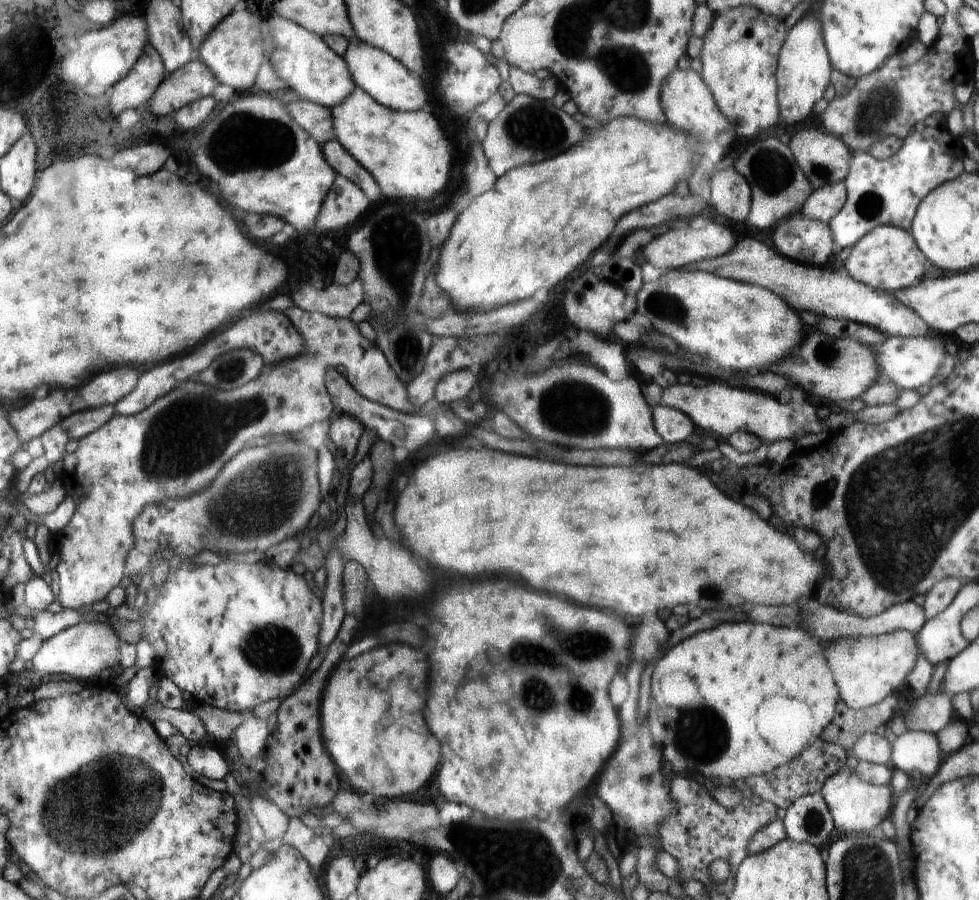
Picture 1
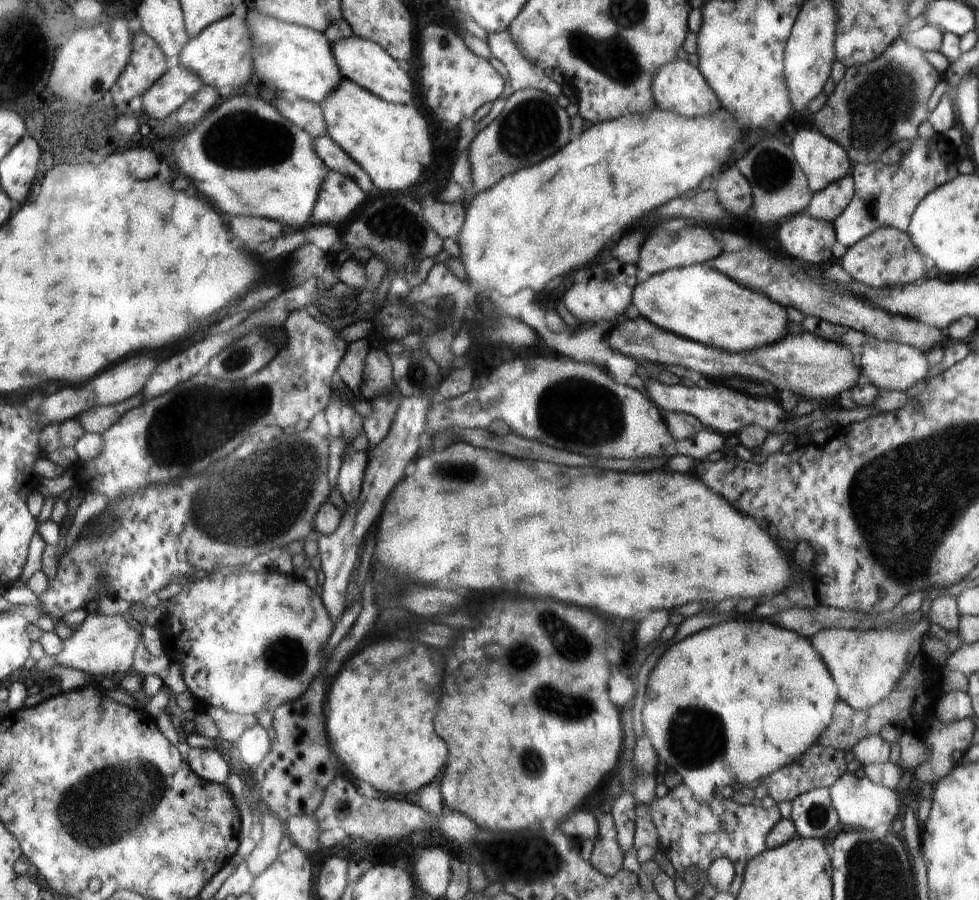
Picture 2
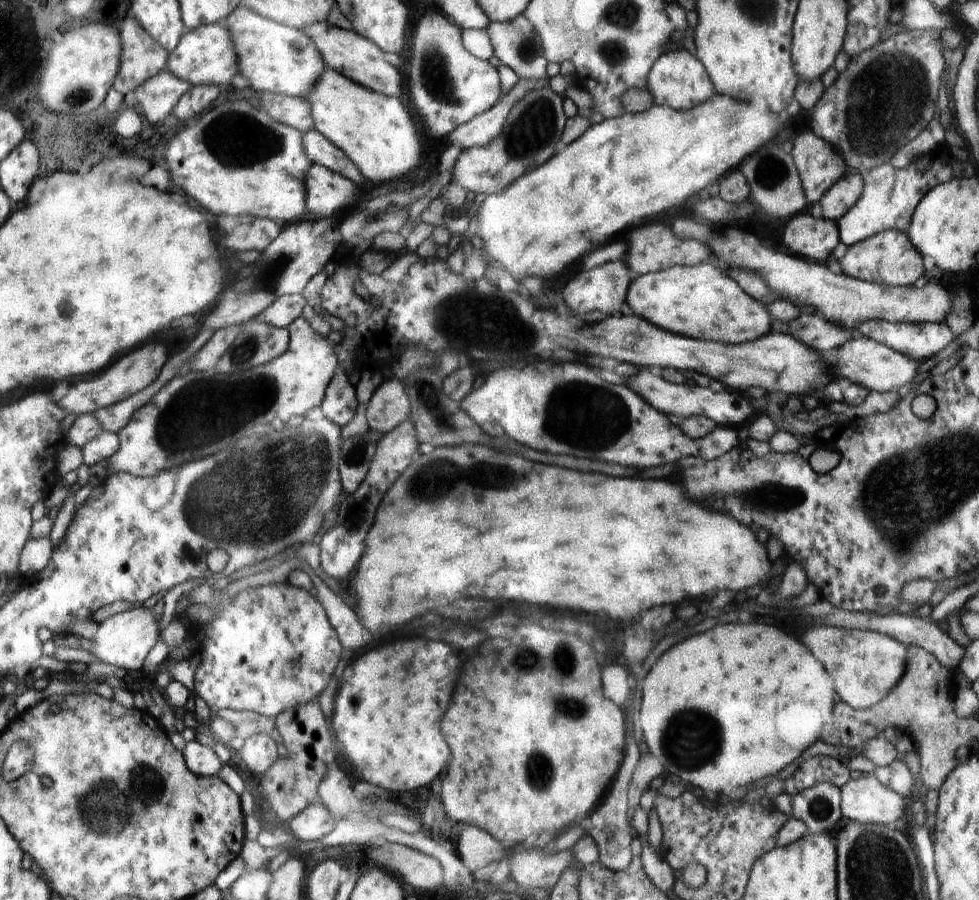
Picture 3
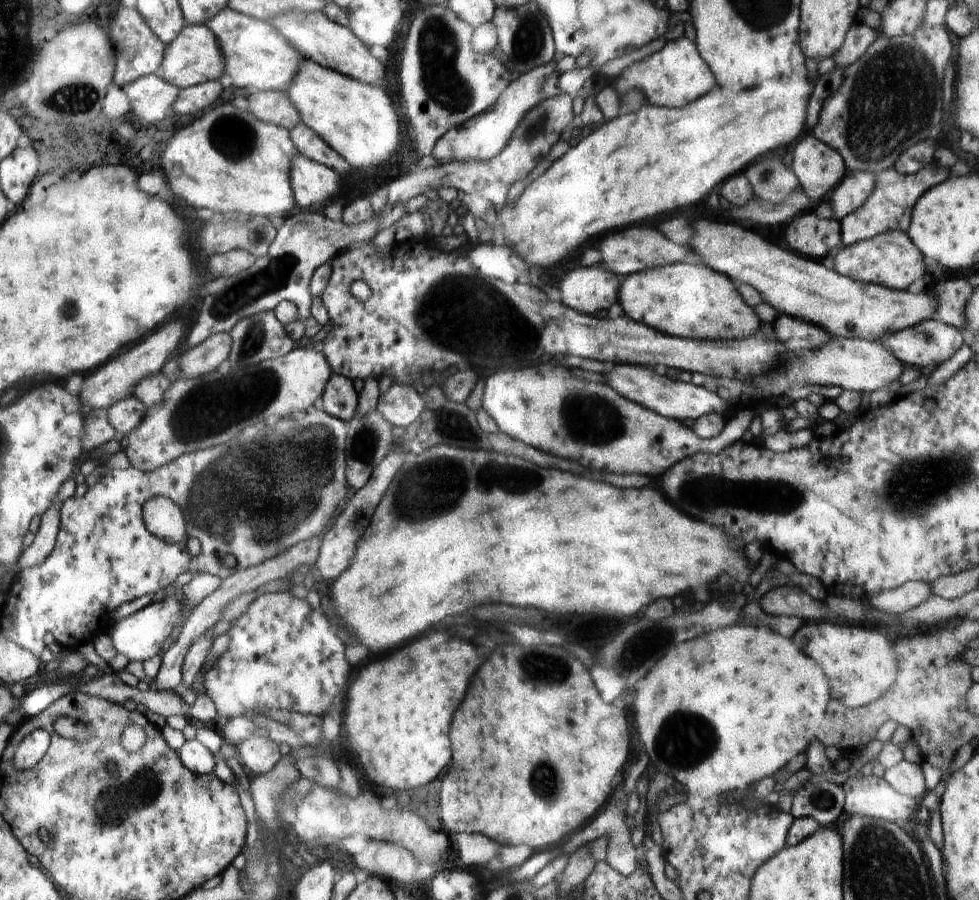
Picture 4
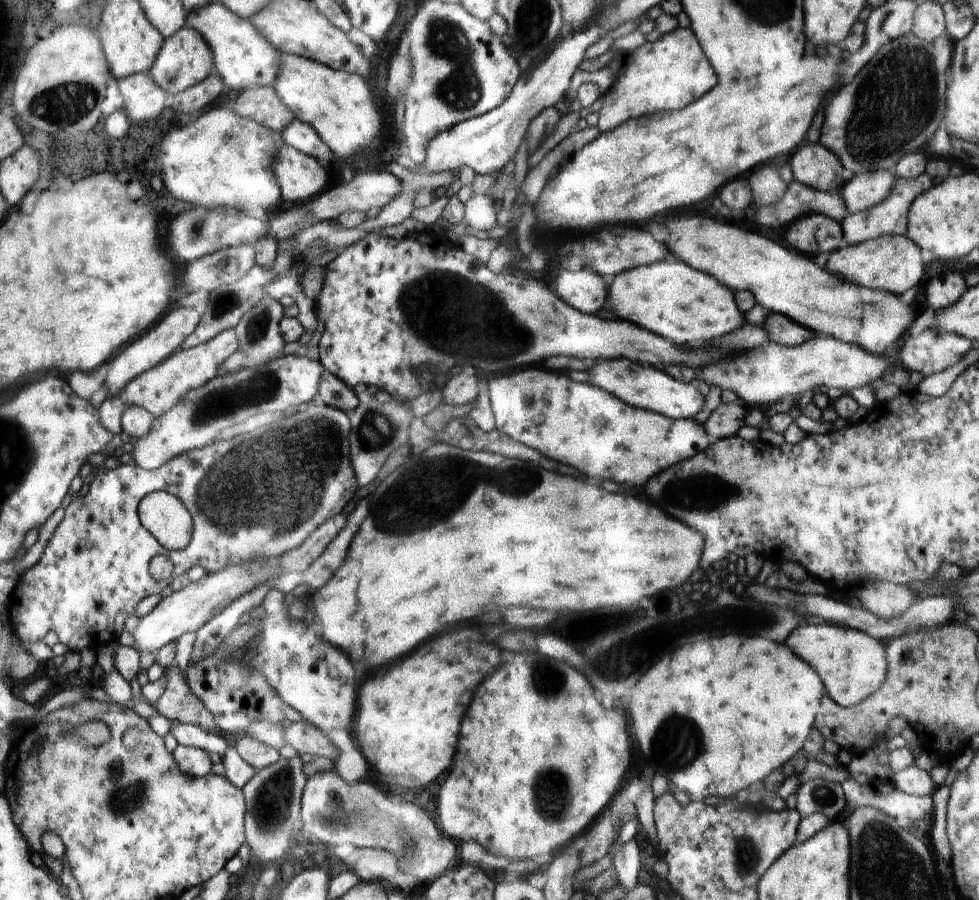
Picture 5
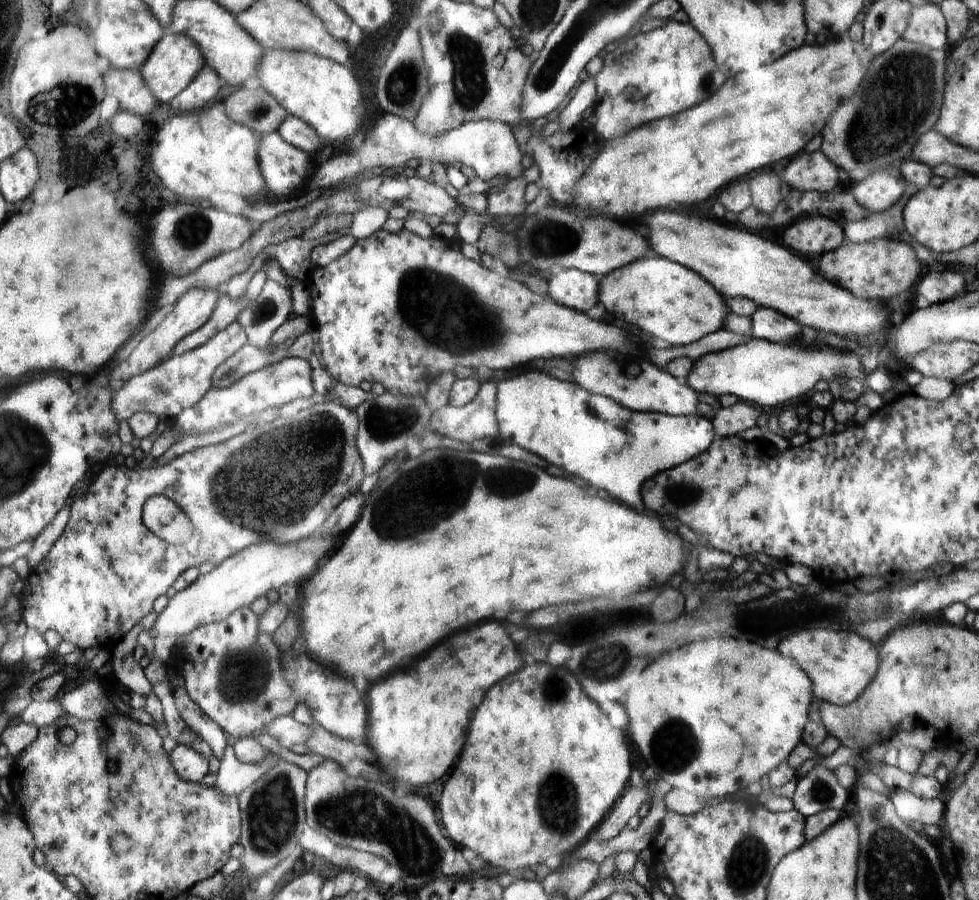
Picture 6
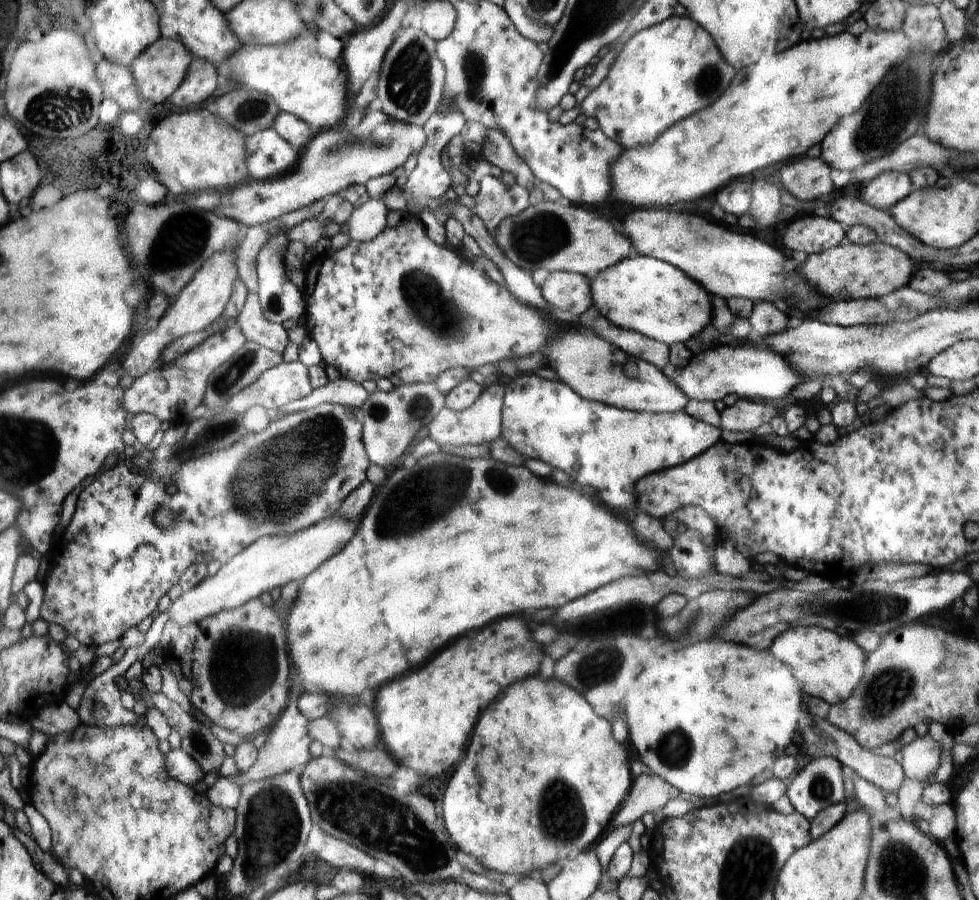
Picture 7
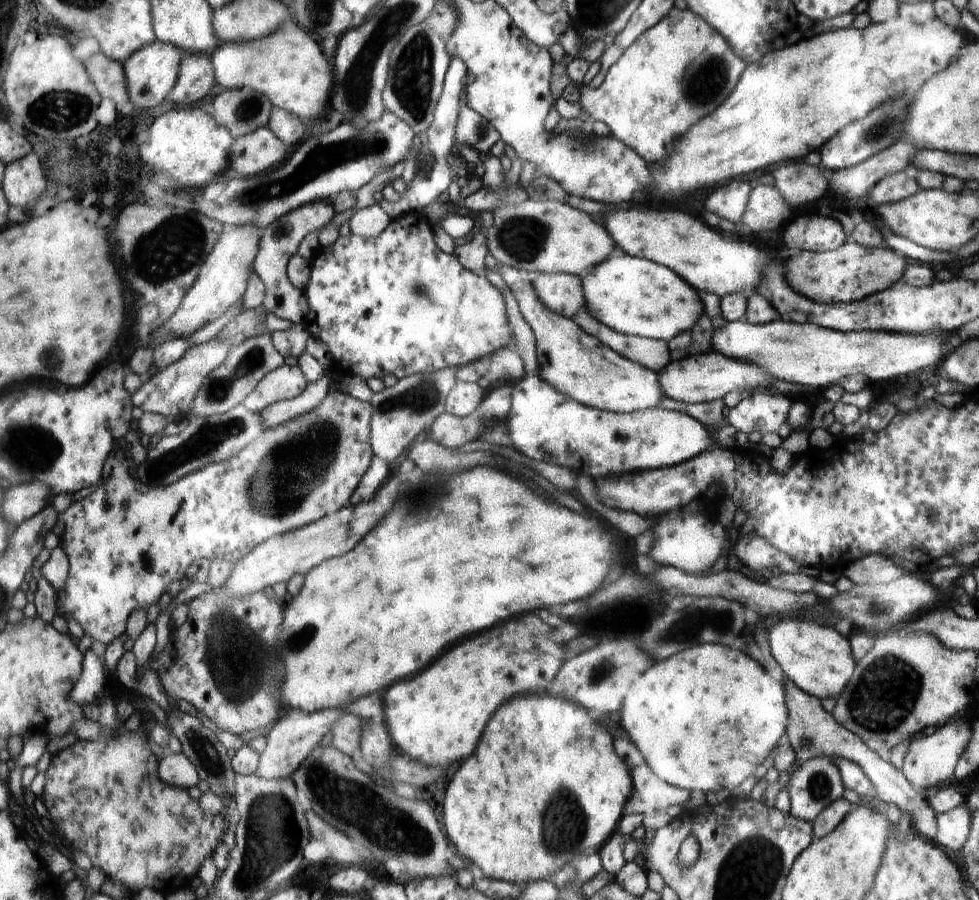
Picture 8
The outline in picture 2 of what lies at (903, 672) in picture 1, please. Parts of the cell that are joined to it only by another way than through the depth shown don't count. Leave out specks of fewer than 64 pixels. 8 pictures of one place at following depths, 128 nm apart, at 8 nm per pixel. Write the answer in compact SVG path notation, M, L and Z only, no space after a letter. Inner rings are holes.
M923 614L923 617L916 620L912 627L905 626L902 630L896 630L896 628L870 629L867 631L858 629L822 629L822 632L818 632L812 638L812 644L816 644L816 650L824 656L824 664L830 669L835 683L839 685L840 698L848 706L857 711L875 707L902 682L903 676L910 670L916 654L921 652L922 638L931 626L931 620L926 616L928 614Z

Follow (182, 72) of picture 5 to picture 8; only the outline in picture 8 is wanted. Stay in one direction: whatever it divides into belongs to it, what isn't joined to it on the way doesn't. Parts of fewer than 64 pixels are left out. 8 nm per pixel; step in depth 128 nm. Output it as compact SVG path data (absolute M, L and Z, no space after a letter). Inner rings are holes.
M158 40L131 56L125 64L125 69L128 72L132 100L138 108L154 108L154 106L160 106L168 98L168 94L179 83L180 69L185 55L184 50L174 43L164 43Z

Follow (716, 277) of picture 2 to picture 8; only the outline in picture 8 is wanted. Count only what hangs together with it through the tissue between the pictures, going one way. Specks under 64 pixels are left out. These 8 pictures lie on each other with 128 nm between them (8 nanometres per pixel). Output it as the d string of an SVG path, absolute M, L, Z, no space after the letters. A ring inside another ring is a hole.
M618 249L581 280L586 310L602 324L619 333L662 338L667 342L680 332L680 328L682 332L690 330L702 310L696 292L682 278L678 280L670 268L619 252Z

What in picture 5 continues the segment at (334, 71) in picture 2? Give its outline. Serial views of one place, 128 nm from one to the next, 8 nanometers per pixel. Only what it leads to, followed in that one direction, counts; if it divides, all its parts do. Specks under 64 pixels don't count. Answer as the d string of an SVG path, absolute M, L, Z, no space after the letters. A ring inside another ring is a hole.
M216 3L201 8L200 10L189 13L187 26L199 30L209 42L212 50L215 52L216 72L218 72L228 87L242 92L246 88L266 86L275 82L276 75L279 75L280 65L280 50L272 45L263 35L257 30L250 20L240 16L228 8L224 3Z

